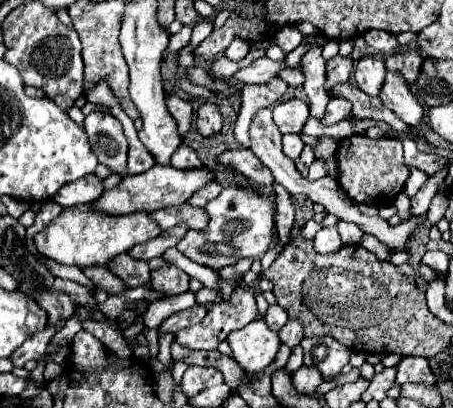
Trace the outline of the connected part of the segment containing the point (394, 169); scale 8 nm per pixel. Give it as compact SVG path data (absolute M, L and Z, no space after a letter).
M356 134L340 140L340 148L336 152L338 162L338 182L350 200L356 204L368 206L386 206L390 204L398 192L402 192L404 182L410 176L410 168L402 158L402 140L398 138L378 138L372 140L364 134Z

